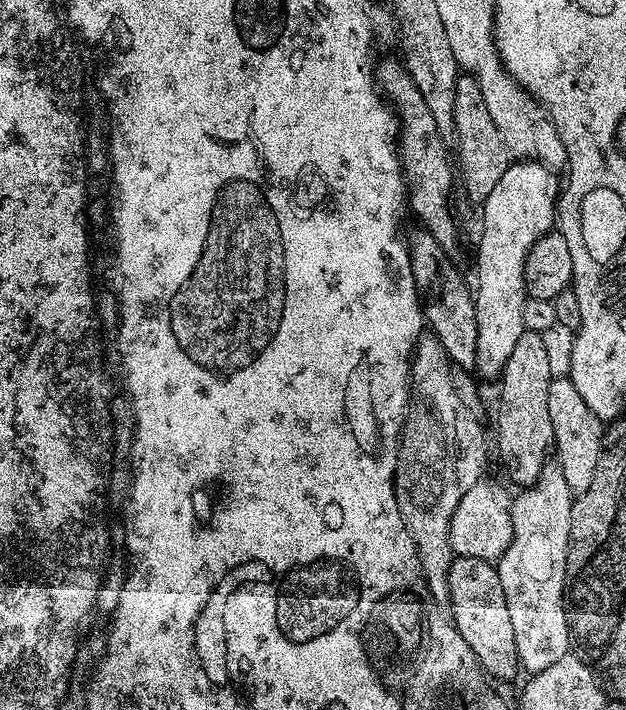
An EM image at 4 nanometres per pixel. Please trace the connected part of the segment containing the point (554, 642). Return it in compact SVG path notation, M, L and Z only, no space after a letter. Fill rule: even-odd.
M548 462L536 483L517 491L512 501L512 545L500 555L496 569L514 625L520 667L528 674L554 666L558 658L570 652L564 579L573 499L559 464Z

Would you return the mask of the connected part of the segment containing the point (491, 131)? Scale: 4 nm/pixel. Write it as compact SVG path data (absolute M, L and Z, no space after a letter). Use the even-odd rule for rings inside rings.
M467 74L457 75L454 86L454 126L456 138L454 147L460 151L458 160L458 180L464 183L464 192L476 203L483 205L486 198L498 186L498 178L506 174L510 157L506 146L502 142L502 134L494 127L494 121L486 111L486 101L482 99L482 90L478 87L475 76Z

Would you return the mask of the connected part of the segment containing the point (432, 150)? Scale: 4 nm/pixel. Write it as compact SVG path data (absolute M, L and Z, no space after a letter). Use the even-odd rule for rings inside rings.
M399 59L384 60L375 65L374 80L385 101L394 109L398 121L398 151L400 170L406 181L406 204L420 221L419 227L427 230L442 246L445 252L455 253L456 220L452 217L452 180L454 184L454 164L448 161L446 142L434 126L434 118L414 86L408 69Z

